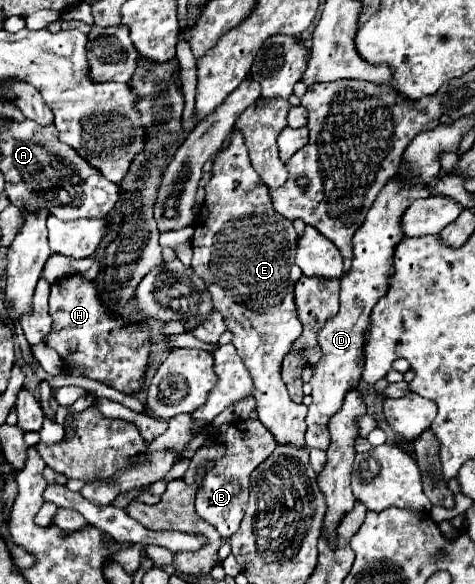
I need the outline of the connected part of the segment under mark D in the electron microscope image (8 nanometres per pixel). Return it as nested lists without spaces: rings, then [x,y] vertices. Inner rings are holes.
[[[397,178],[387,182],[387,186],[379,192],[375,204],[367,212],[363,226],[355,232],[353,264],[349,272],[341,278],[341,308],[337,316],[329,318],[321,332],[317,332],[317,342],[323,356],[313,366],[313,376],[309,382],[313,388],[313,404],[307,412],[307,448],[329,448],[327,422],[337,410],[341,410],[341,402],[349,392],[349,386],[357,386],[361,380],[361,366],[365,362],[363,344],[365,332],[369,328],[369,316],[373,306],[379,302],[379,298],[385,296],[389,288],[389,278],[393,272],[393,250],[399,242],[405,240],[405,234],[401,230],[401,214],[411,206],[413,200],[429,196],[429,188],[423,184],[401,184],[403,182],[397,182]]]

